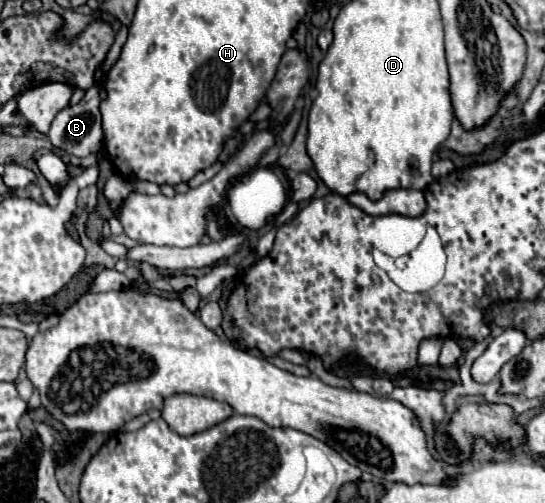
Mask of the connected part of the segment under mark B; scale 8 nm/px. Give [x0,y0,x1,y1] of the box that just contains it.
[49,81,103,157]

